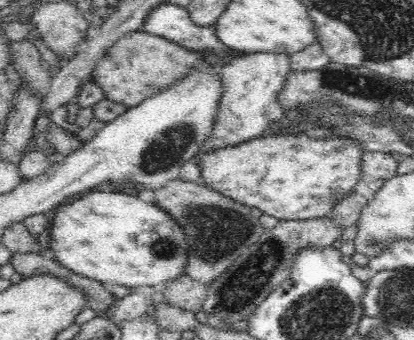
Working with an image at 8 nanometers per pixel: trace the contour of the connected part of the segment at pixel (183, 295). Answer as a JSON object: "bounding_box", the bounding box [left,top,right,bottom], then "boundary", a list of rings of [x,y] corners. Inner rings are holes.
{"bounding_box":[162,274,207,312],"boundary":[[[185,274],[162,287],[164,302],[173,306],[199,312],[207,298],[207,286]]]}

